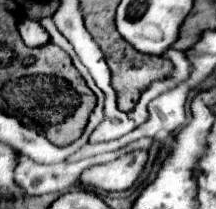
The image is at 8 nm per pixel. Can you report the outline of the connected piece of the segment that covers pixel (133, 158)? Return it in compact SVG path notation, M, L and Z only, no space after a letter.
M134 150L118 156L112 162L94 164L80 174L80 182L90 184L94 188L102 188L106 192L128 190L134 186L134 182L142 174L146 158L148 158L146 150Z

